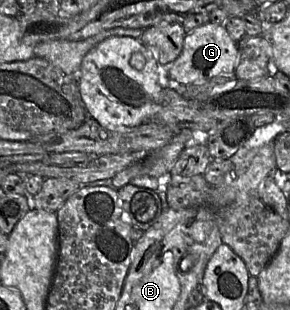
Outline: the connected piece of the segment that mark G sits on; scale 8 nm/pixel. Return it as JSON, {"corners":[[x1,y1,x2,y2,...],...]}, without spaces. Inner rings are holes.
{"corners":[[208,22,186,34,179,56,168,70,171,83,178,86,201,86,219,76,235,75,238,59,238,43,232,39,225,26]]}

